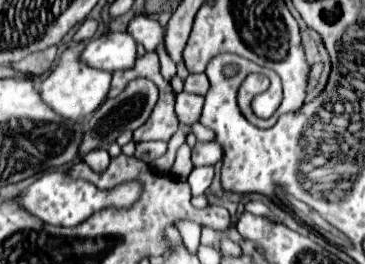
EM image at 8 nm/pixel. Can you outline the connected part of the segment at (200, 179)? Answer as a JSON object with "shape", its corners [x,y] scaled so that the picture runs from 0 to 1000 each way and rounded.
{"shape":[[[548,629],[548,636],[532,636],[515,667],[515,697],[526,712],[526,735],[542,742],[553,727],[564,727],[575,712],[586,682],[586,629]]]}

